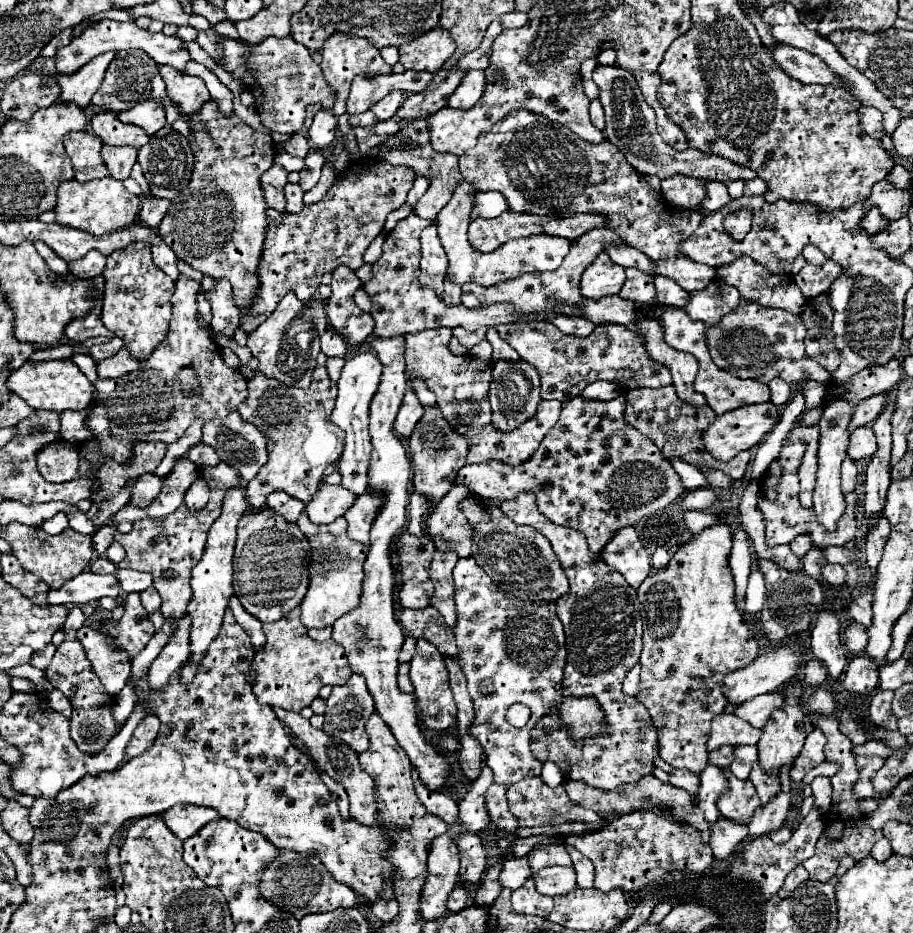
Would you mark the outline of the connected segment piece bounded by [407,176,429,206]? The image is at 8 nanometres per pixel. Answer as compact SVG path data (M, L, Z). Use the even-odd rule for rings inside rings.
M417 176L417 178L415 178L413 188L411 188L409 196L407 196L407 204L415 206L415 204L417 204L417 200L427 192L427 188L429 188L429 180L427 180L425 176Z

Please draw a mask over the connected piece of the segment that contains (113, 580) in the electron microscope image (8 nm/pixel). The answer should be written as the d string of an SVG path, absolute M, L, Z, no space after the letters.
M85 572L79 574L79 578L73 578L65 582L59 590L49 590L47 602L49 604L61 604L61 606L71 606L71 604L87 604L93 600L101 600L103 596L117 598L121 594L117 574L93 574Z

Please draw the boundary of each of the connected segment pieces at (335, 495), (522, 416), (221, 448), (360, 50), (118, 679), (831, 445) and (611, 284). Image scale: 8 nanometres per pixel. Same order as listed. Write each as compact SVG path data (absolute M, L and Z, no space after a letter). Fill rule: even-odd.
M321 484L311 502L305 506L305 512L313 524L331 524L353 506L355 498L357 496L349 494L343 486Z
M525 360L519 362L497 362L493 368L493 382L489 390L489 402L493 408L491 424L501 432L511 432L519 428L529 416L535 414L537 404L541 400L539 394L539 374Z
M237 412L225 416L225 418L215 418L215 420L207 420L203 424L203 436L201 436L201 442L211 446L219 458L237 468L239 470L239 476L245 480L245 482L251 482L255 478L255 474L265 466L267 462L267 438L261 434L261 430L249 422L243 422L241 416Z
M333 34L325 46L323 46L323 62L321 62L321 72L325 80L329 82L331 88L335 88L336 101L332 108L333 114L340 116L346 113L346 100L350 91L351 80L357 74L367 74L367 72L391 72L391 66L387 66L379 54L379 50L369 44L365 38L353 36L353 34Z
M89 626L81 628L77 632L77 640L81 642L89 662L91 670L99 676L103 686L117 694L125 686L127 678L131 676L131 664L125 654L117 654L117 650L111 650L109 642L105 642L105 634L99 630L93 630Z
M833 400L825 406L825 412L819 420L819 448L817 448L817 462L819 462L819 470L817 470L817 486L815 486L815 494L813 494L813 508L817 514L819 524L823 524L829 532L835 530L837 520L841 518L843 510L845 510L845 502L843 502L843 492L839 486L839 472L841 472L841 462L845 460L845 450L847 450L847 442L849 442L849 422L853 416L855 408L845 402L845 400Z
M601 252L593 260L593 264L583 272L579 288L585 298L603 298L619 294L623 284L625 284L623 266L617 266L605 252Z

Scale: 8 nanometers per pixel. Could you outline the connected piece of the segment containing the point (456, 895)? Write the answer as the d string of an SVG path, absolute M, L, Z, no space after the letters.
M457 882L457 886L453 888L453 892L451 892L449 898L447 898L447 908L449 908L451 912L459 912L459 910L467 908L467 904L469 904L469 894L467 894L467 890L461 886L461 882Z

